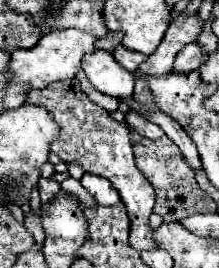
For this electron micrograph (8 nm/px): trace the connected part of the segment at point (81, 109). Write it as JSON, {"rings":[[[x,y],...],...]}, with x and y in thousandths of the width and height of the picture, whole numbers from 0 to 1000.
{"rings":[[[342,291],[288,299],[288,306],[242,306],[196,336],[142,336],[123,358],[123,381],[205,396],[279,478],[279,507],[233,545],[233,567],[251,567],[288,604],[333,604],[333,597],[361,604],[388,627],[388,642],[470,657],[534,701],[562,761],[580,776],[580,806],[598,821],[589,910],[626,940],[717,925],[699,858],[680,843],[680,806],[708,769],[708,709],[680,687],[680,672],[616,619],[580,470],[562,455],[525,455],[489,410],[461,410],[443,388],[425,388],[397,366],[397,351],[370,336],[370,321]]]}

